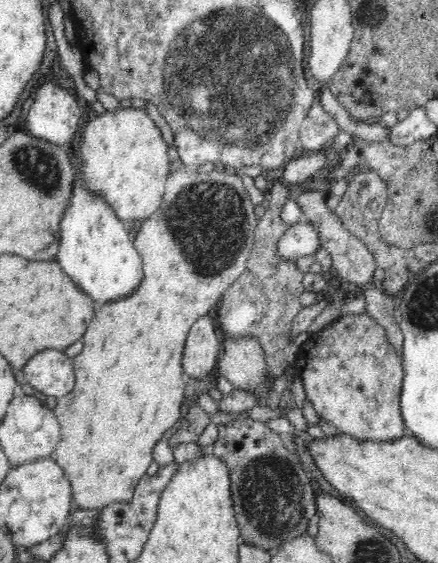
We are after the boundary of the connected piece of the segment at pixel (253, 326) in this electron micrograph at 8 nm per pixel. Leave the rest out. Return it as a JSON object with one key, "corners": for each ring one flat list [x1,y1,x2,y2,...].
{"corners":[[282,180,269,185,269,207,257,222,247,268,223,293,213,312,219,342,225,337,231,337,233,341,238,341,239,338,255,338,263,349,267,370,275,381,283,378,286,366,295,360,297,348,292,344,291,325,302,308,299,297,304,291,303,270,299,270,295,262,279,258,278,255,278,240,289,228,281,217,283,205,288,201,288,186]]}

